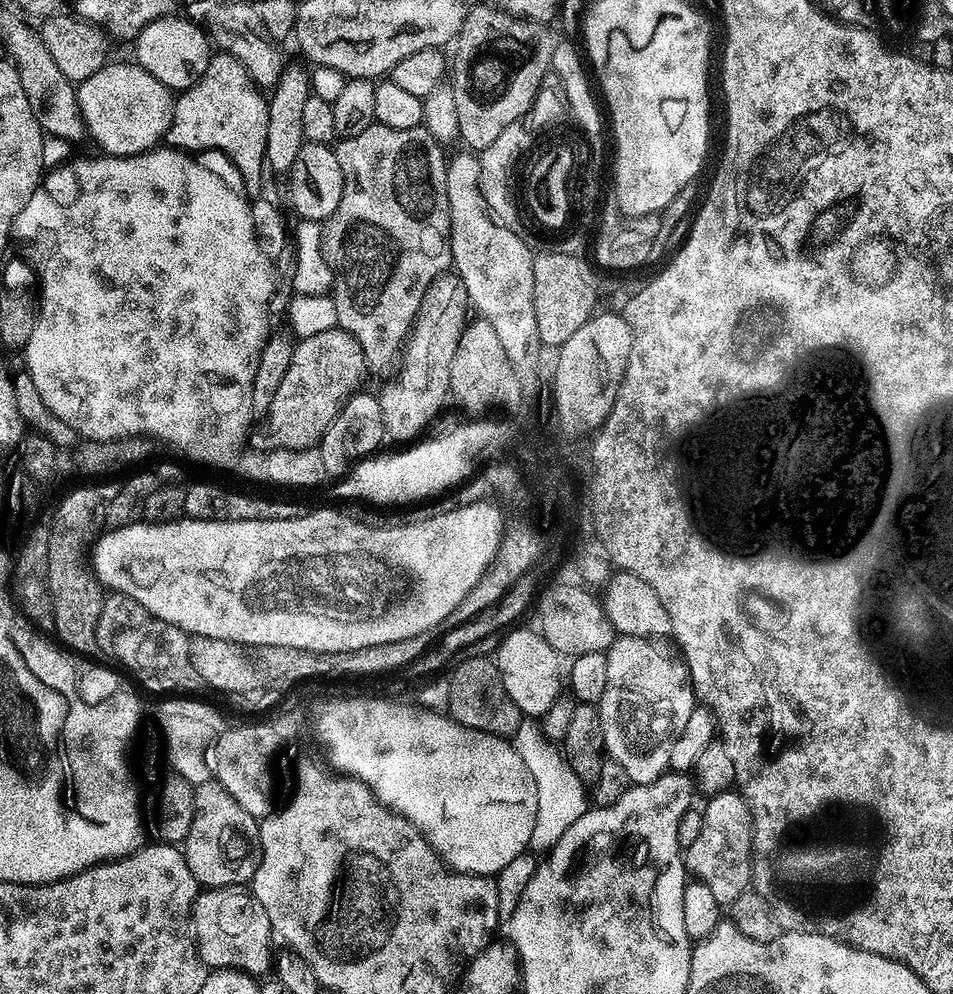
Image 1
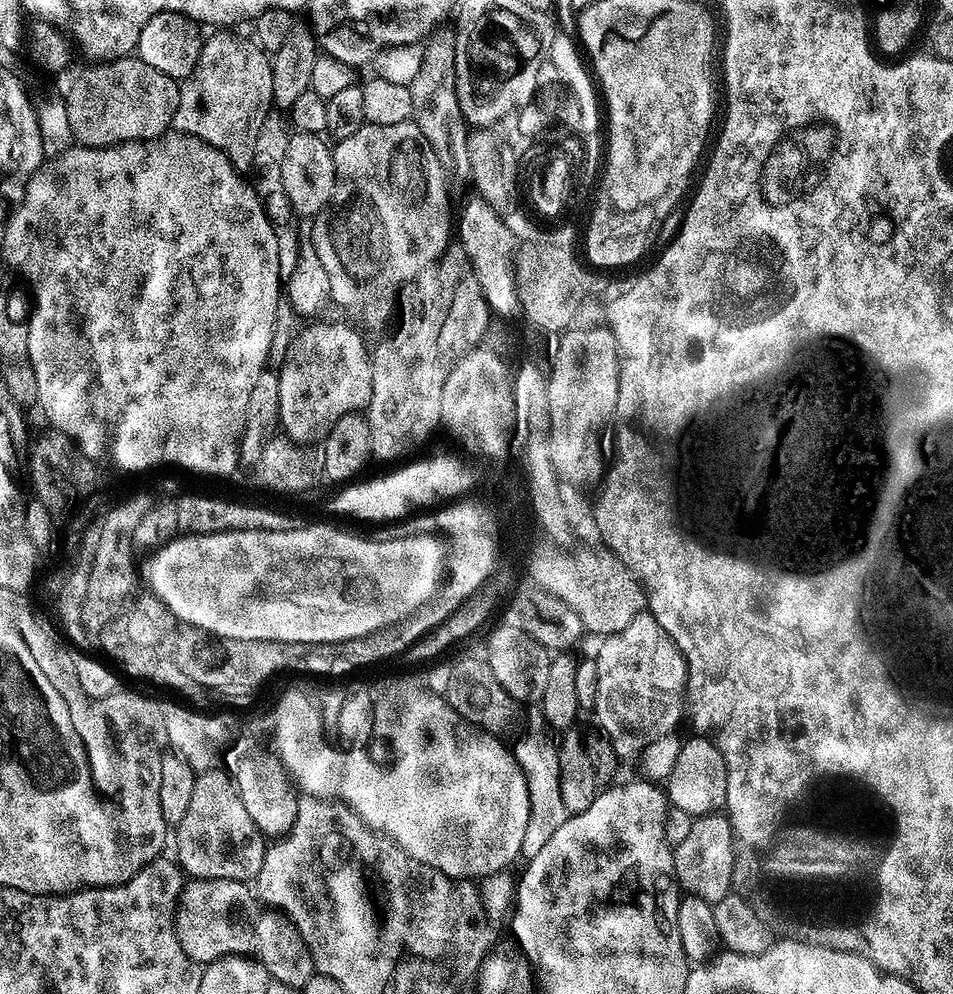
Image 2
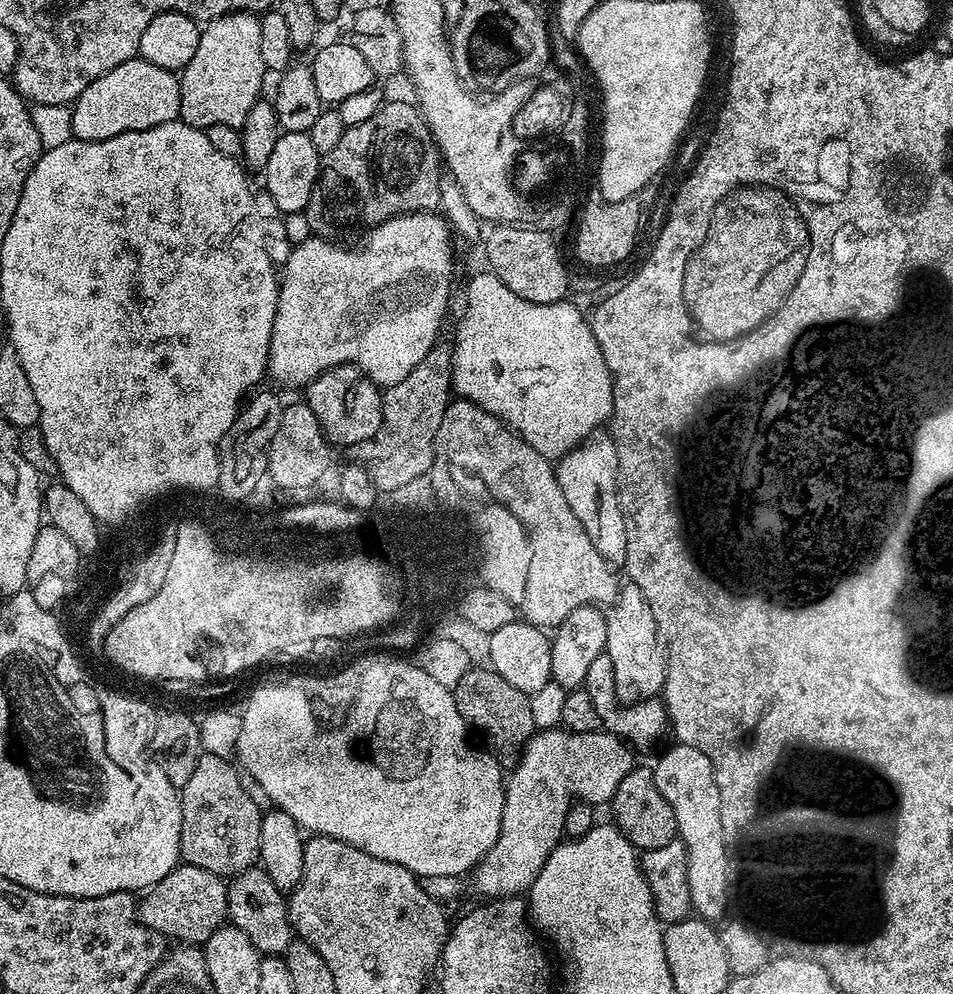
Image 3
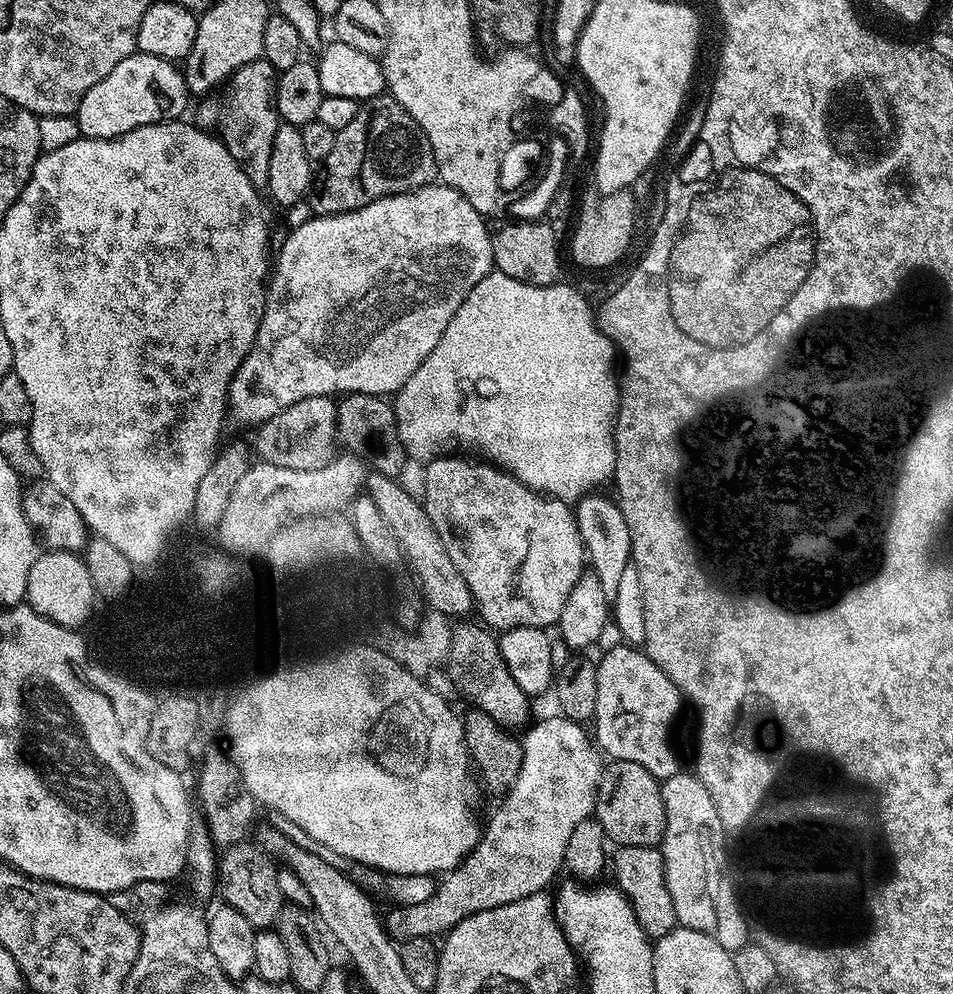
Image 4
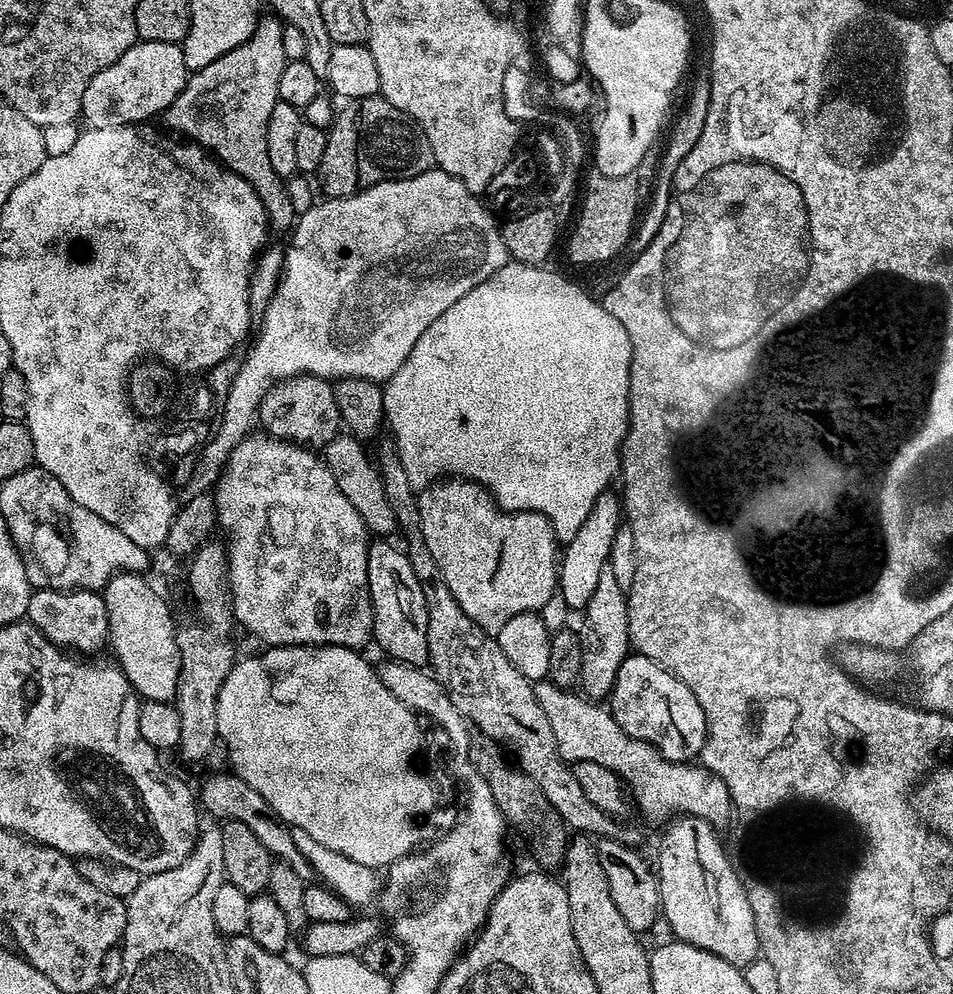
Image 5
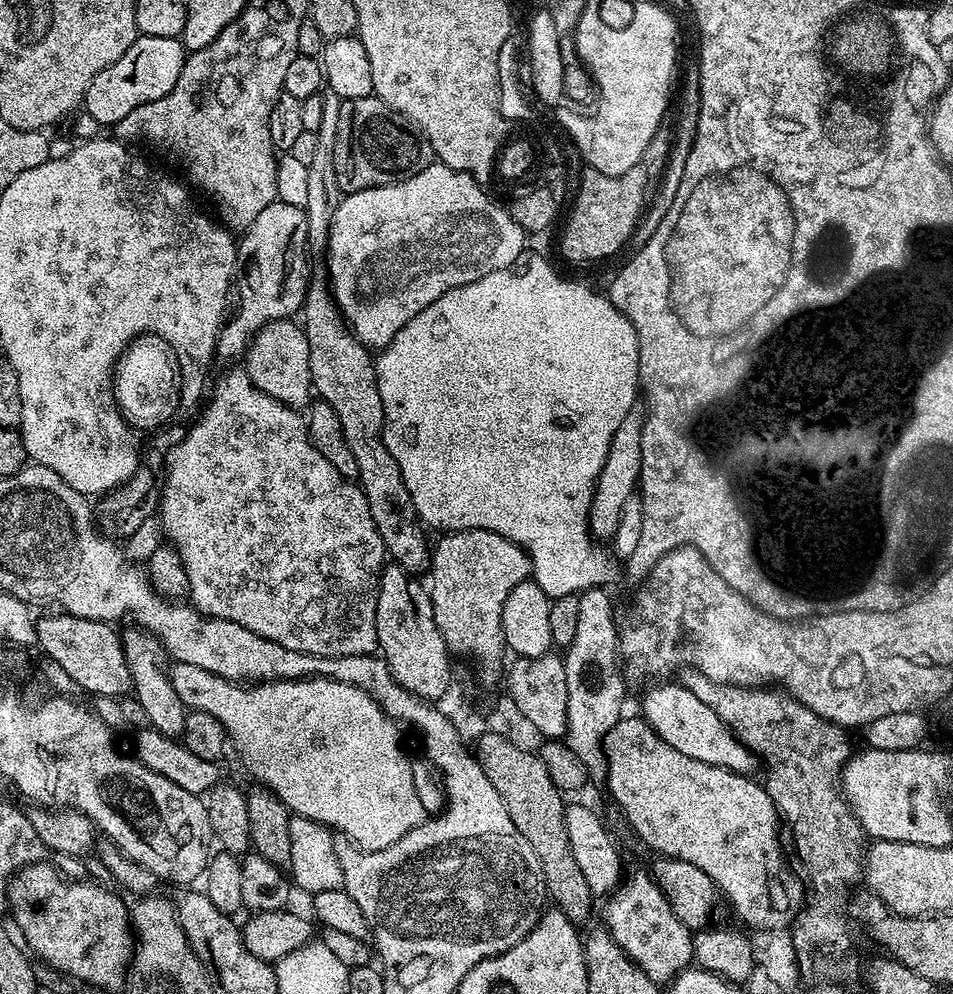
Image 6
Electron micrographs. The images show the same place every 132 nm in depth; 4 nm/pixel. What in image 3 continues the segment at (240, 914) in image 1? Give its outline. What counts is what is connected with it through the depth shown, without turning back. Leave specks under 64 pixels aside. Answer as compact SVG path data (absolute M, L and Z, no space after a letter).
M179 863L174 870L170 870L170 874L166 874L166 878L162 878L162 882L158 882L153 888L147 889L139 897L138 900L138 919L141 924L144 924L153 933L161 932L164 936L169 936L170 939L176 940L172 942L179 942L184 946L203 946L210 938L210 934L214 934L214 930L218 930L225 921L228 920L228 886L221 877L210 874L210 870L202 870L198 866L190 866L186 863Z

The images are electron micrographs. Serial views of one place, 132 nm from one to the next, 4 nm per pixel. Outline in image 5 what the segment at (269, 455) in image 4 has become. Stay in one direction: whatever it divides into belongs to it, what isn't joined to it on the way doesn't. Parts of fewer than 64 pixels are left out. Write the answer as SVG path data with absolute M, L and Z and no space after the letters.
M301 374L289 380L278 380L260 403L258 424L267 435L278 440L291 440L313 450L323 449L341 431L342 421L333 385L320 376Z

